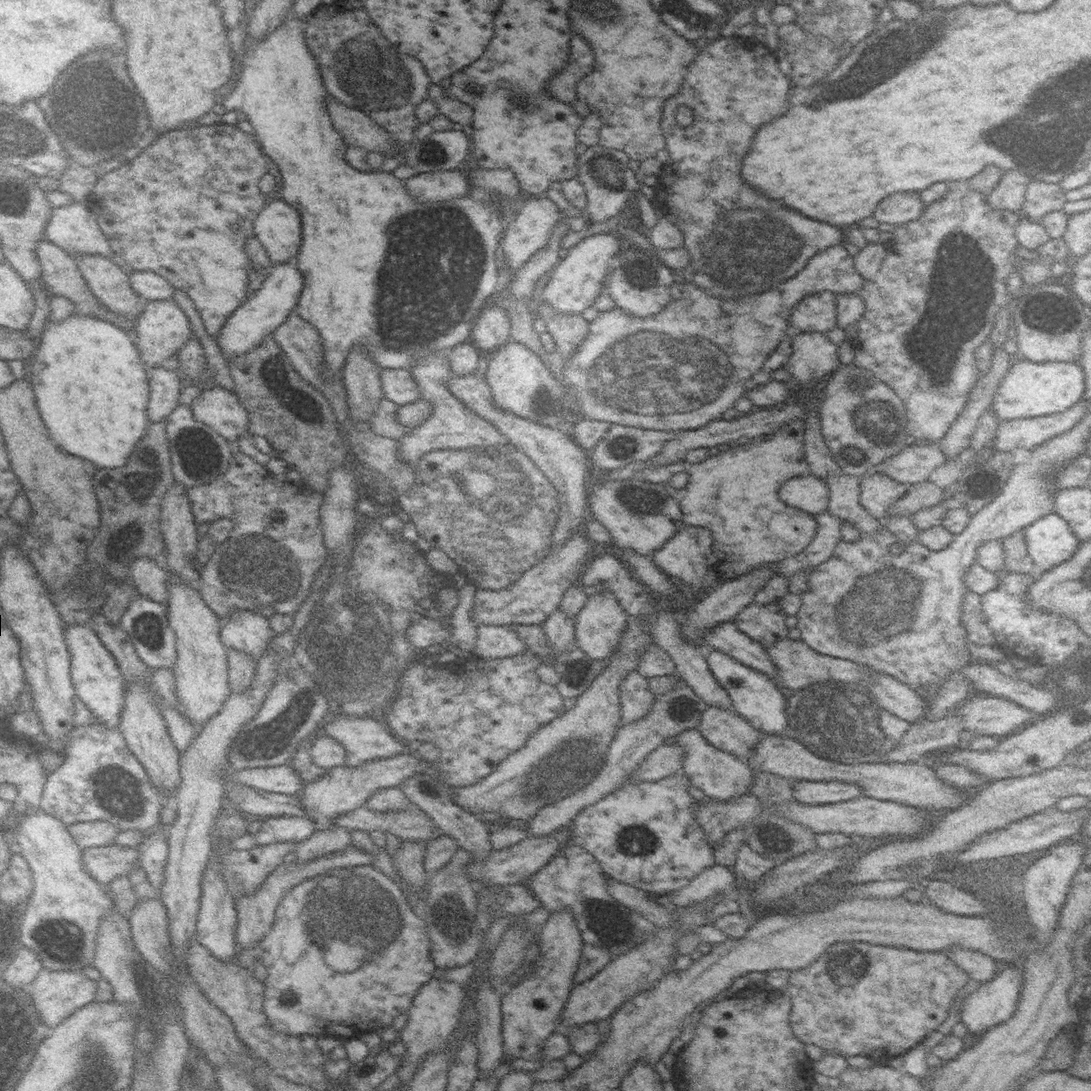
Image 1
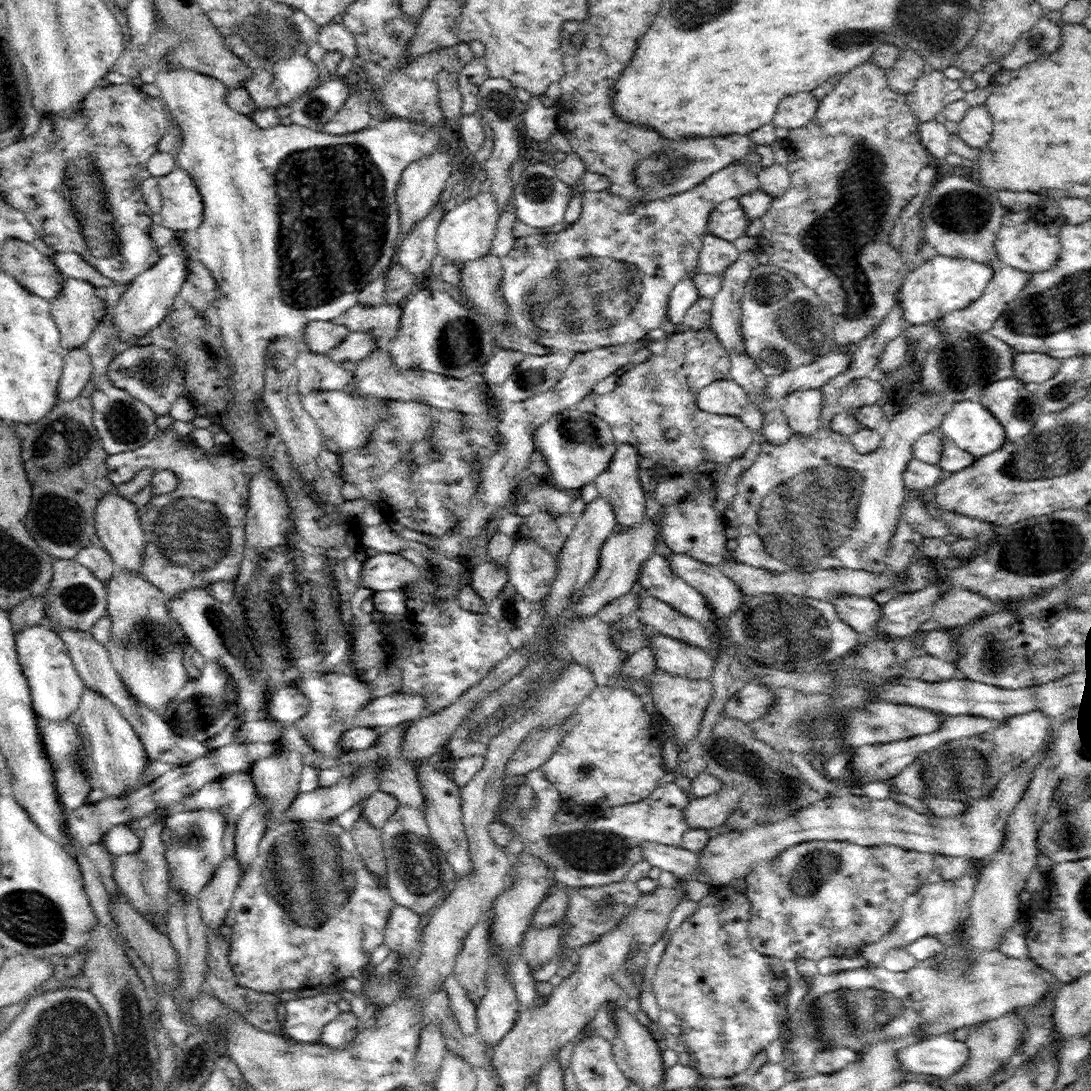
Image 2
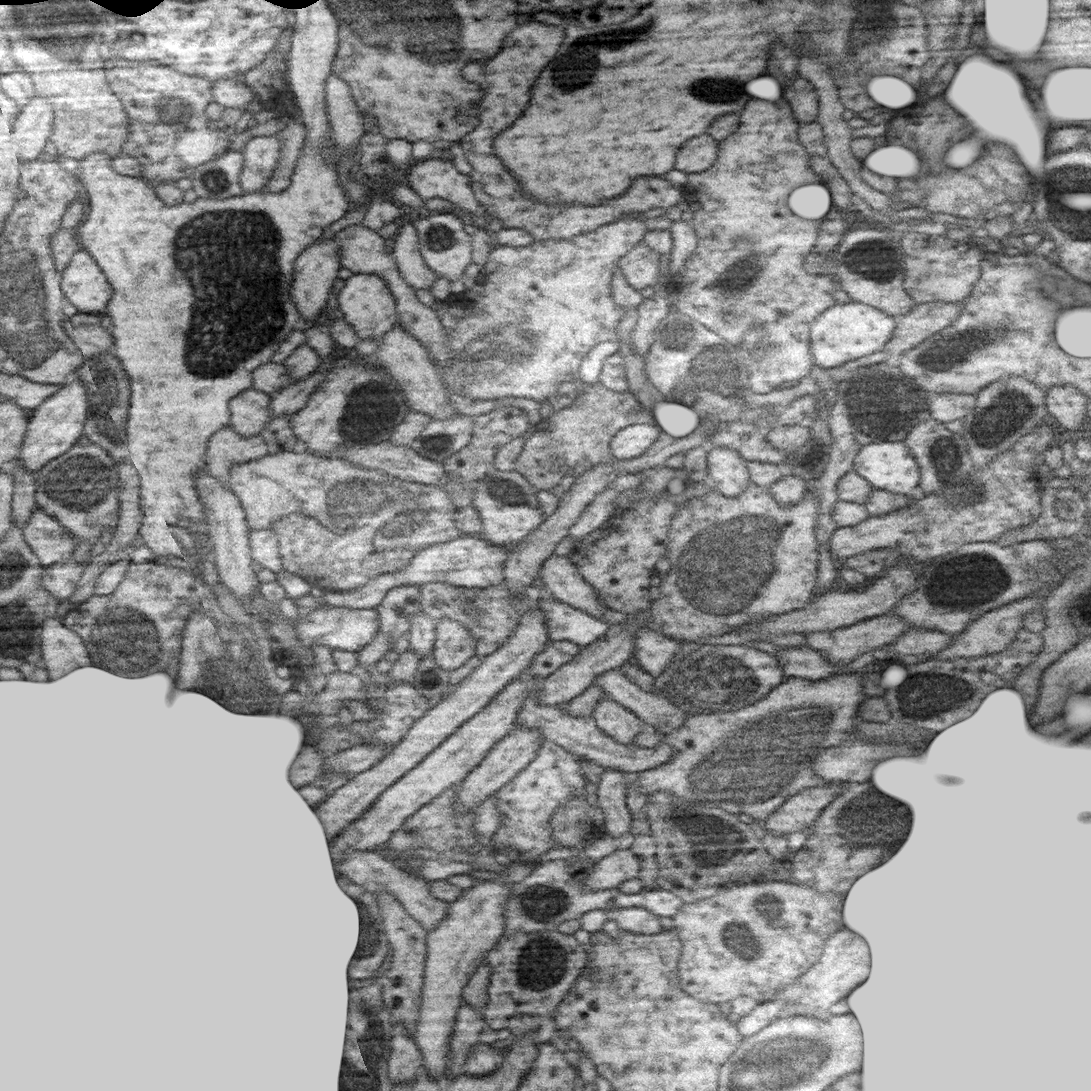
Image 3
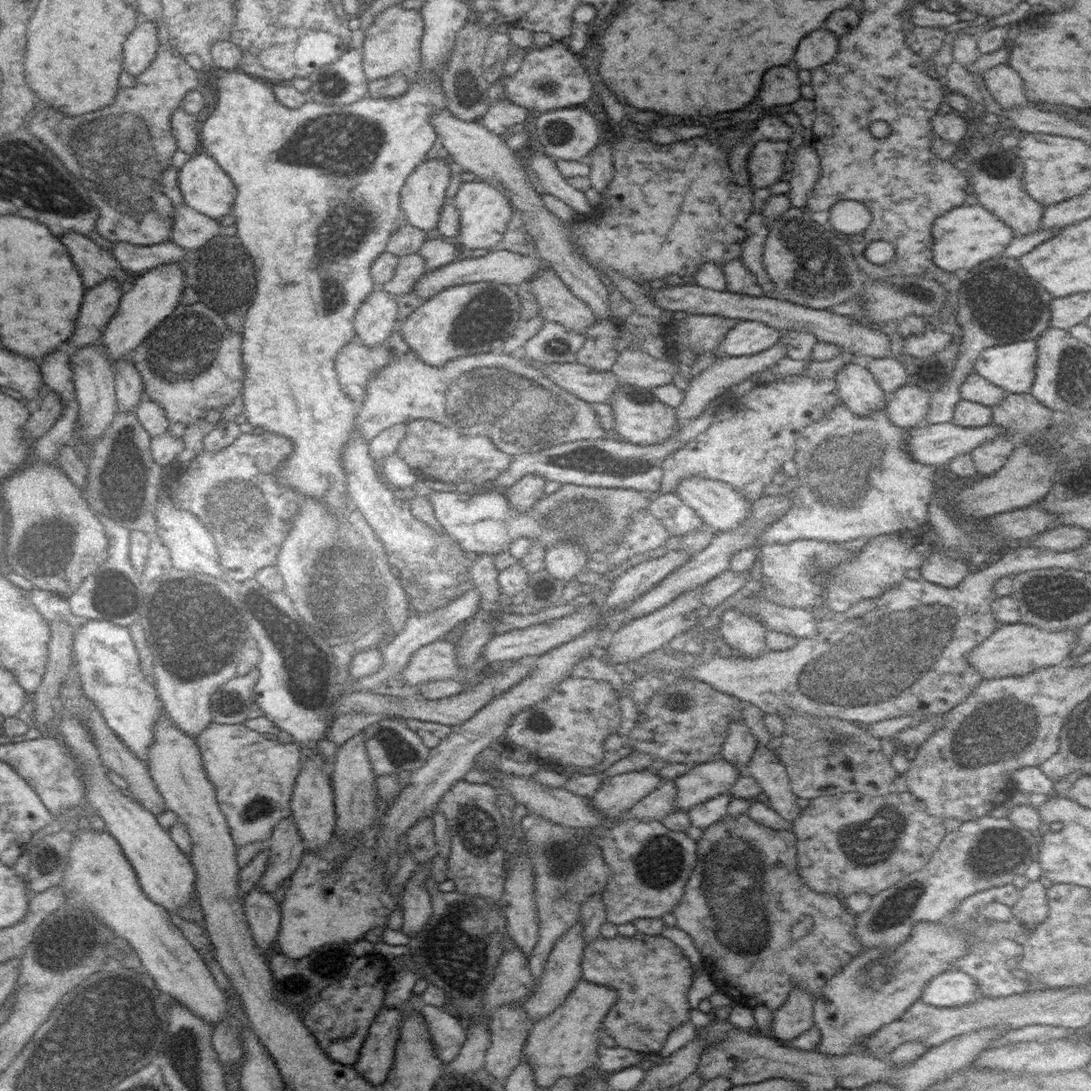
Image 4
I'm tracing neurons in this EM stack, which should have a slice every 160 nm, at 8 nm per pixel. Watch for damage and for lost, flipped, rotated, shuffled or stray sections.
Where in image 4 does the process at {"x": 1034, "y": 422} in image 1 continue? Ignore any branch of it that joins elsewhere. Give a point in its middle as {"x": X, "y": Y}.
{"x": 1071, "y": 212}

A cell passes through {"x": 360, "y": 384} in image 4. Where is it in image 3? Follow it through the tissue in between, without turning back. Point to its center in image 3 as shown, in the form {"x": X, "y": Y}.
{"x": 225, "y": 449}

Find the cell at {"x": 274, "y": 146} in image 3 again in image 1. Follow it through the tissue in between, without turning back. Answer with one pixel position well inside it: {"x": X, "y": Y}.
{"x": 432, "y": 187}

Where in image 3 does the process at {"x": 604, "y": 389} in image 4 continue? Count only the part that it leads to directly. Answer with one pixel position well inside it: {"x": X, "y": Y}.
{"x": 404, "y": 462}

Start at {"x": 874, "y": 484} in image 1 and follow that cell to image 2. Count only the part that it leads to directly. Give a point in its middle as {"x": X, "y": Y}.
{"x": 804, "y": 409}

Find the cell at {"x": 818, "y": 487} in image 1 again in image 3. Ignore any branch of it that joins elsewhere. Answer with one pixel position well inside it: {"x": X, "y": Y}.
{"x": 628, "y": 444}

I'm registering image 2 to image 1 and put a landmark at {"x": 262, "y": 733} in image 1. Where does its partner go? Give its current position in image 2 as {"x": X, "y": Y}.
{"x": 212, "y": 691}

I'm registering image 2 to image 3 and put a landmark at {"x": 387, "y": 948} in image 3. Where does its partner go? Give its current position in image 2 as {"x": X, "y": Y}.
{"x": 448, "y": 887}

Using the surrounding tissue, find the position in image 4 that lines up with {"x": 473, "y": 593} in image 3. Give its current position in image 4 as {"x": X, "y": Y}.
{"x": 595, "y": 492}

